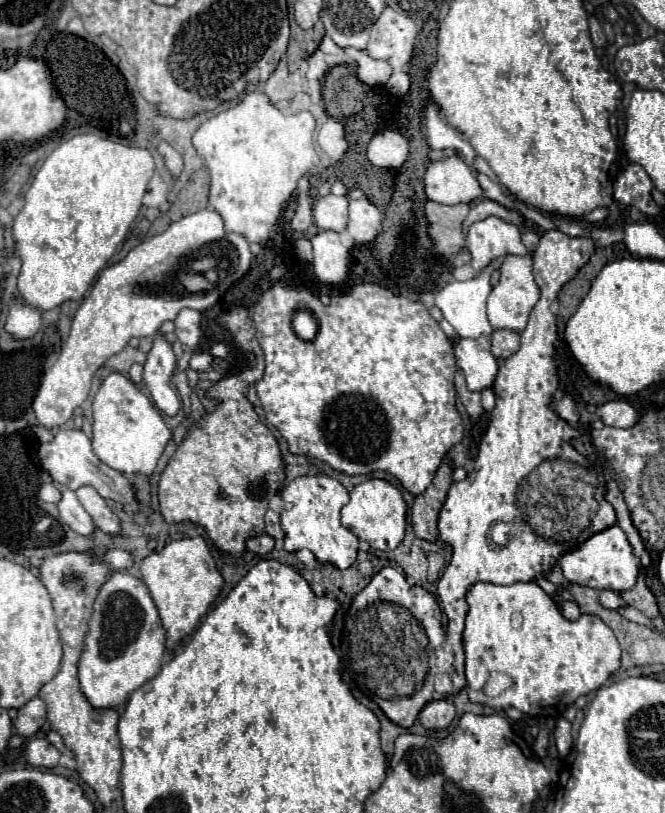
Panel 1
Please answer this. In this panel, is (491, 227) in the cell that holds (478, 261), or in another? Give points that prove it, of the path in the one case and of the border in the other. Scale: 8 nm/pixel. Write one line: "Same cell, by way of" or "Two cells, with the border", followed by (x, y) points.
Same cell, by way of (484, 244)

